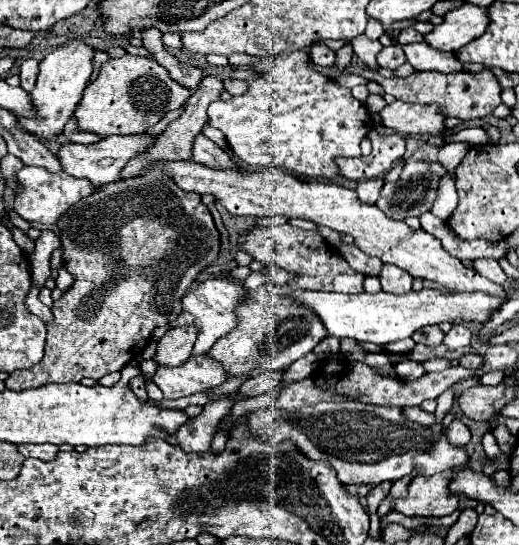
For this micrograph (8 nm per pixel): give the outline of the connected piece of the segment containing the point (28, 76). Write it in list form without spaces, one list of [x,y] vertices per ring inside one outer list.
[[[27,60],[27,62],[23,62],[21,64],[21,86],[27,90],[27,92],[31,92],[33,90],[33,86],[35,86],[35,80],[37,80],[37,68],[39,66],[39,62],[37,60]]]

